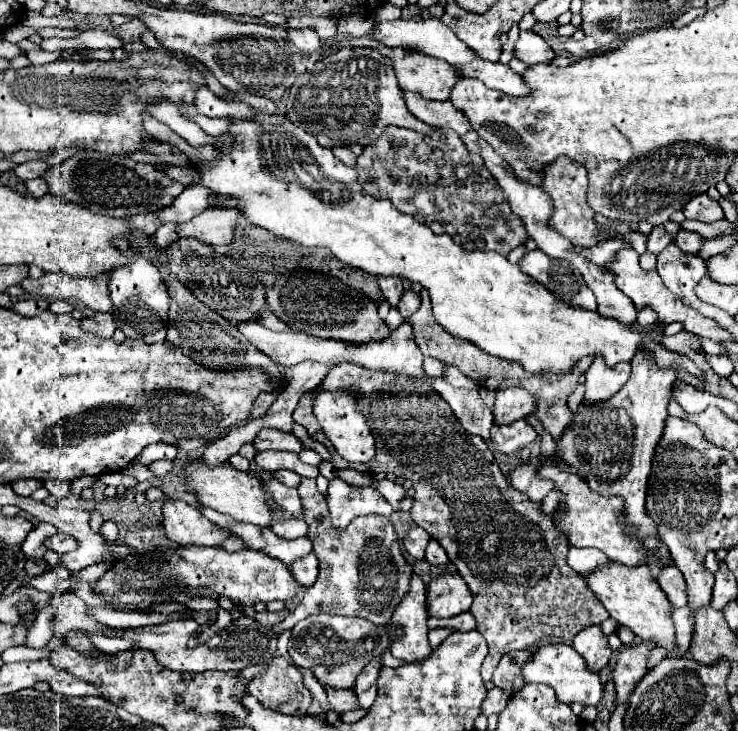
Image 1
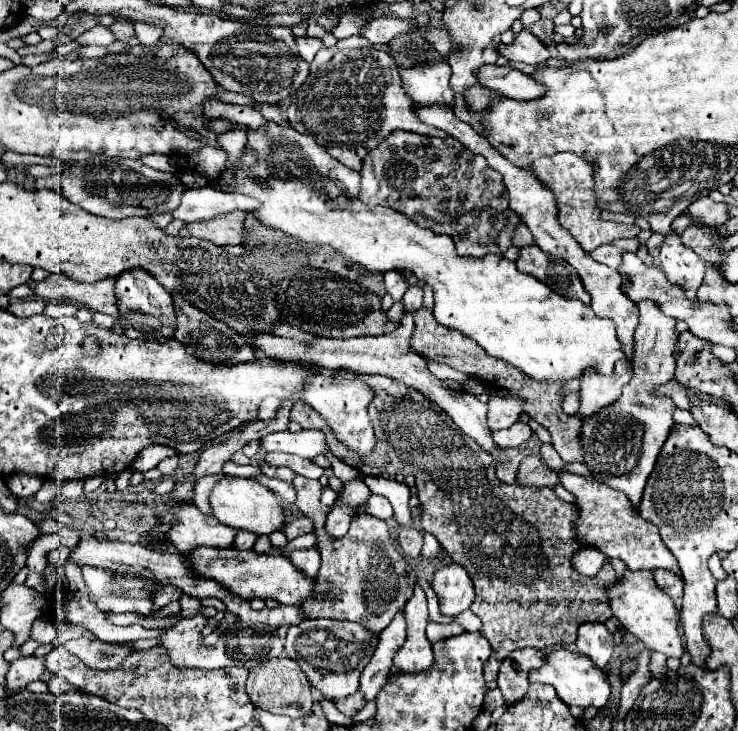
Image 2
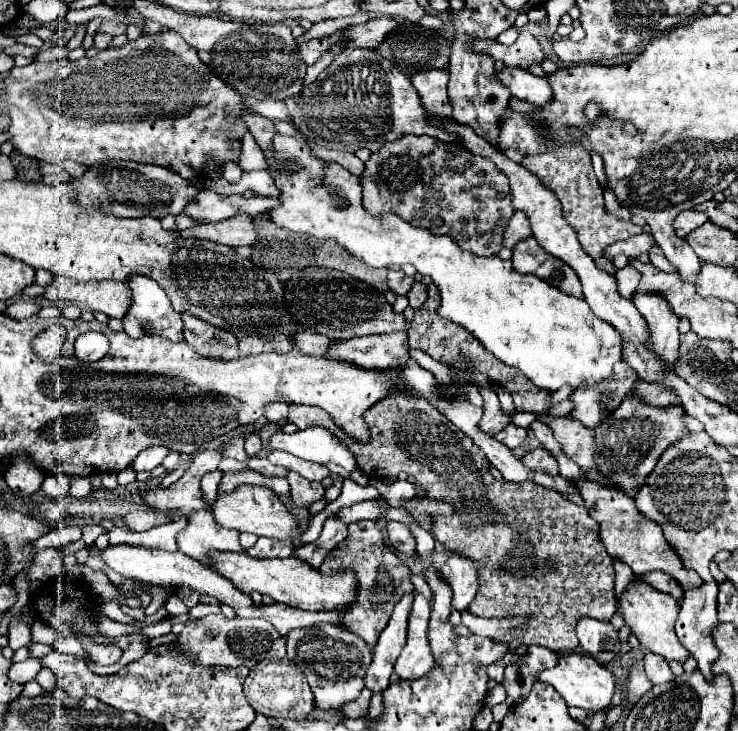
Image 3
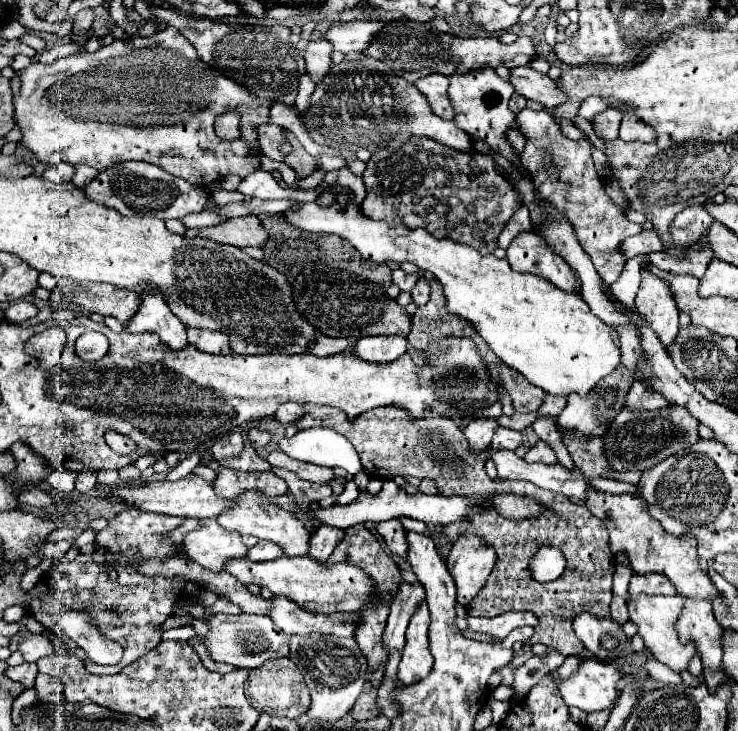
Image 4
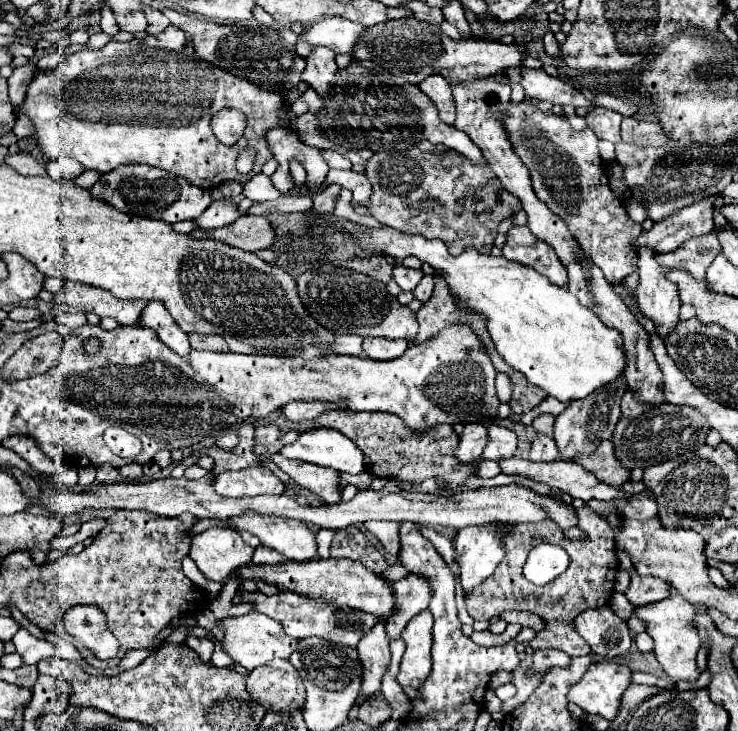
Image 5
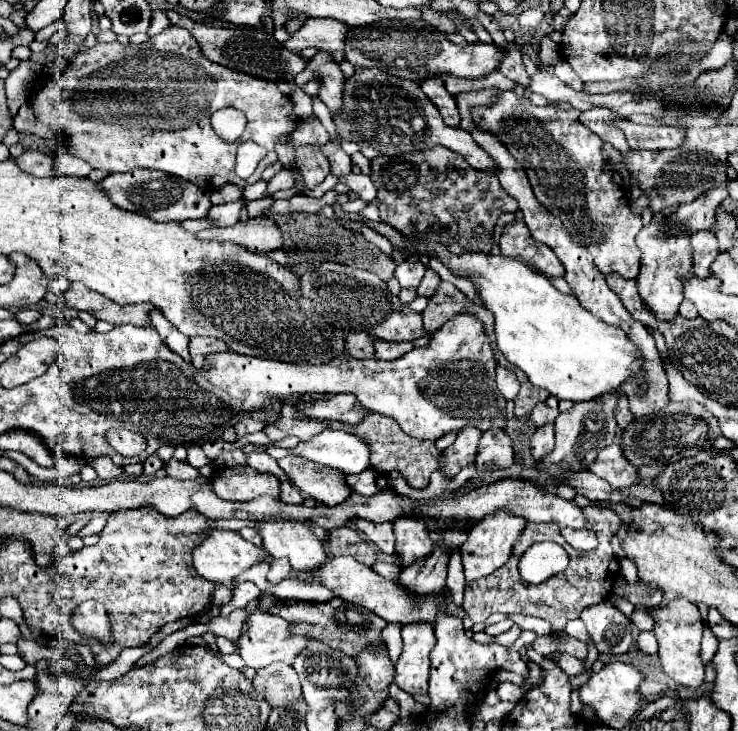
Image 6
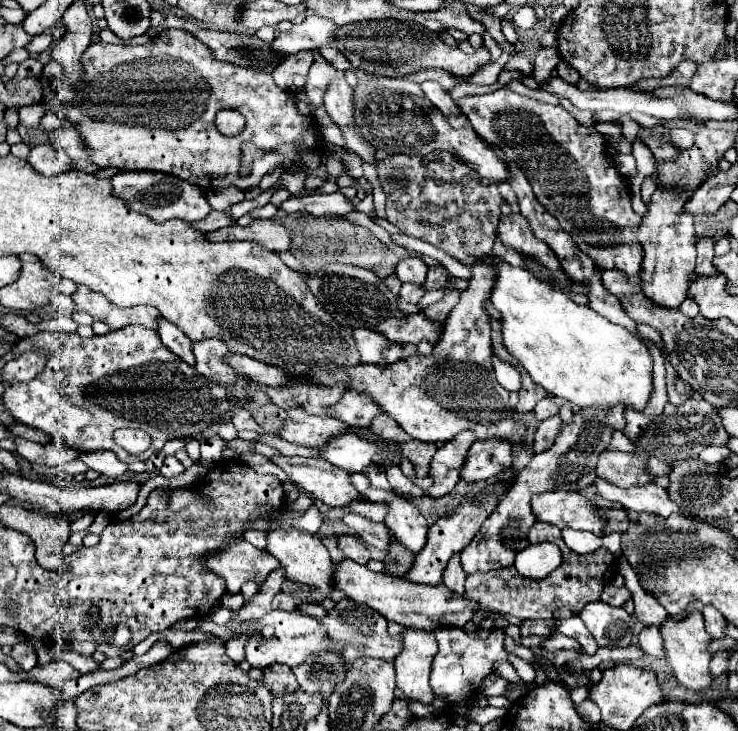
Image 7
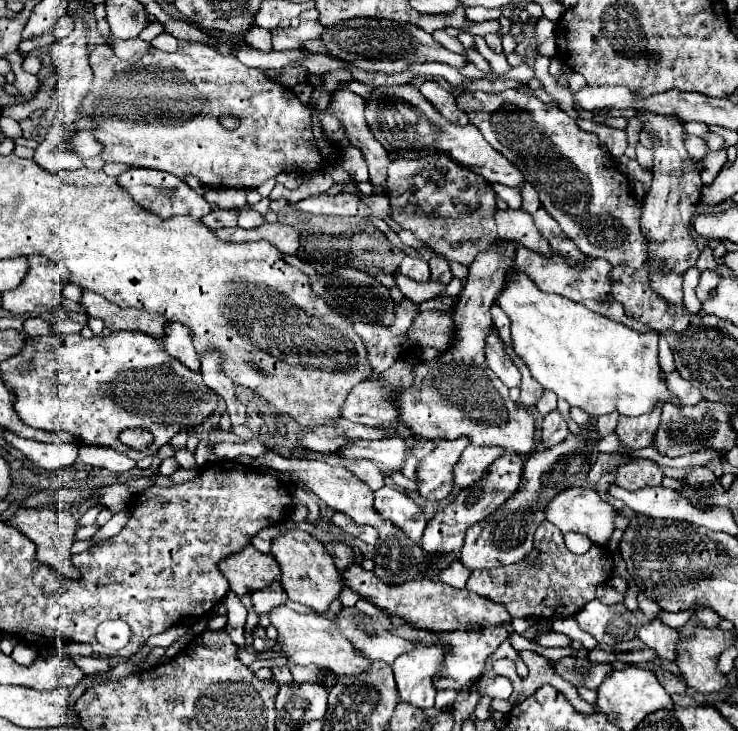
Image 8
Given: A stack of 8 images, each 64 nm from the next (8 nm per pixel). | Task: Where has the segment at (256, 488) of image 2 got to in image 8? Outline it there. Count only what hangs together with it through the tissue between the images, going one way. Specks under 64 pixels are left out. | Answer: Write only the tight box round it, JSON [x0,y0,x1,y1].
[272,530,342,614]

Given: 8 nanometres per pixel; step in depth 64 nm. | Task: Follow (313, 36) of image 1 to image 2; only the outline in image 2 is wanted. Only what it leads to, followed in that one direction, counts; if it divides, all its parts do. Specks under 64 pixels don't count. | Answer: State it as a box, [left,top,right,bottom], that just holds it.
[296,36,322,62]

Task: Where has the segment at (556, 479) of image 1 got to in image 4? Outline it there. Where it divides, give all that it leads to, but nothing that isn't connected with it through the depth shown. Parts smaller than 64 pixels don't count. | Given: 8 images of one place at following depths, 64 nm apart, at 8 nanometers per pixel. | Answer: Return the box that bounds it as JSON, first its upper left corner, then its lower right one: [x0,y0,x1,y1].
[586,488,716,598]

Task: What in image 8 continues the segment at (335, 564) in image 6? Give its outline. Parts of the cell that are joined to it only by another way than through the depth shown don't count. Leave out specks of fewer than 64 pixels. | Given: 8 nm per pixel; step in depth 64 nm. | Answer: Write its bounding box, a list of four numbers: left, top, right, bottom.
[342,564,510,632]

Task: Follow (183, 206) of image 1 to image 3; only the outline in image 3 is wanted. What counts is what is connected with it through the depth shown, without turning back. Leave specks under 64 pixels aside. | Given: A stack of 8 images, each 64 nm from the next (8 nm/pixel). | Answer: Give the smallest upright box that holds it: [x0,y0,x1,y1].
[184,190,278,222]

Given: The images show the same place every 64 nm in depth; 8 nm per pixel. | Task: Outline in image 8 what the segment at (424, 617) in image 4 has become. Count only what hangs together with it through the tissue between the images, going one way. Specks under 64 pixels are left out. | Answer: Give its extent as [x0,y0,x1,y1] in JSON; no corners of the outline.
[392,644,442,708]

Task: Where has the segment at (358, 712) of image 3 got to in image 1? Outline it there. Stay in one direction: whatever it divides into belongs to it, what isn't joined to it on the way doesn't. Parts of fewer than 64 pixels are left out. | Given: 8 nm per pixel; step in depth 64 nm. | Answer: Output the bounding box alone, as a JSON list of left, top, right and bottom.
[324,688,356,712]

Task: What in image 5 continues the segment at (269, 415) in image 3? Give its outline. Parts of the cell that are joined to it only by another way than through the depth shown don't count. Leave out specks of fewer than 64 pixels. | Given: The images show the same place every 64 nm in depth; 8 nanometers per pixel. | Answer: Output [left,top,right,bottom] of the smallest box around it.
[280,402,346,422]

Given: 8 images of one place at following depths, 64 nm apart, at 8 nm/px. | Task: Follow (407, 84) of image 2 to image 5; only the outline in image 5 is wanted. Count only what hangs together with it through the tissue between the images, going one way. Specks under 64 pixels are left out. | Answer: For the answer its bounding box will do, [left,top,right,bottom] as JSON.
[418,74,456,124]

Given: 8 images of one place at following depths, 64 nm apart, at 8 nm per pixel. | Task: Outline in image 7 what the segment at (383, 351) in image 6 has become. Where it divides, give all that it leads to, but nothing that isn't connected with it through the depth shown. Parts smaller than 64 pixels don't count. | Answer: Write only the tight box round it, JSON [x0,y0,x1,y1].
[384,344,416,364]

